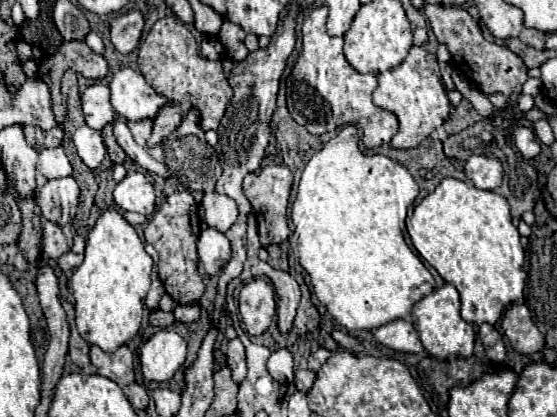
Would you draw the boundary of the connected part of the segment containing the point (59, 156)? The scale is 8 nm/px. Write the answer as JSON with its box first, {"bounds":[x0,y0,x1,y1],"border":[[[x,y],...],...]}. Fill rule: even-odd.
{"bounds":[40,146,72,180],"border":[[[62,146],[58,148],[46,148],[40,152],[40,172],[52,180],[52,178],[64,178],[72,174],[72,166],[68,162],[68,156]]]}

